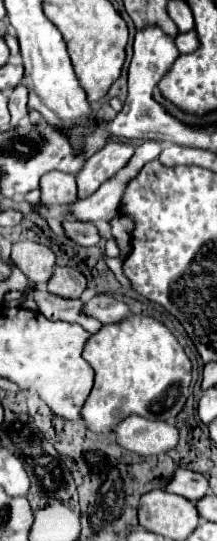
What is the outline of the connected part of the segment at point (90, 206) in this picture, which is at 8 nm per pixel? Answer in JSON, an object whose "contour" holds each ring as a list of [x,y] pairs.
{"contour":[[[145,141],[143,145],[139,145],[135,149],[135,155],[129,159],[129,163],[111,179],[107,179],[91,197],[87,199],[79,199],[73,207],[71,213],[75,219],[81,221],[97,221],[97,219],[105,219],[109,221],[121,205],[121,197],[125,193],[127,183],[139,175],[139,171],[143,169],[145,163],[149,163],[151,159],[155,159],[161,153],[163,145],[159,141]]]}

